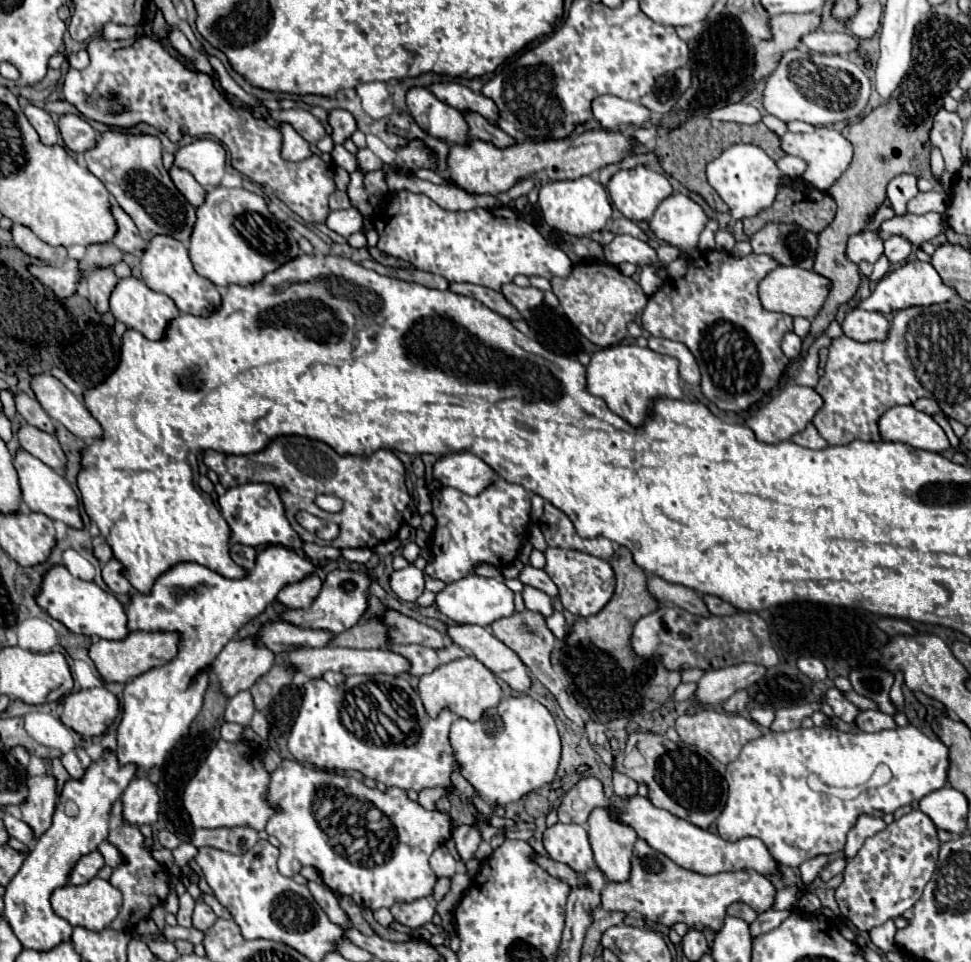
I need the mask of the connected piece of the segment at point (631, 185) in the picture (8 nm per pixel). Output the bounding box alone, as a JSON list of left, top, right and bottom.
[607,165,673,221]

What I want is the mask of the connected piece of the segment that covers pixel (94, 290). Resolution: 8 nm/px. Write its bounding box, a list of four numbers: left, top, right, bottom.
[87,269,117,313]

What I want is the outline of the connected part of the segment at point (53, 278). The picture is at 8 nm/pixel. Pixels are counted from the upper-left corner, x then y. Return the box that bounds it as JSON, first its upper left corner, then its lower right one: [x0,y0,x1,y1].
[29,259,81,299]

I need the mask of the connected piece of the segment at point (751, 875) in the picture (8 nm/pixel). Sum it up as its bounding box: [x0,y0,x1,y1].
[601,839,775,933]

